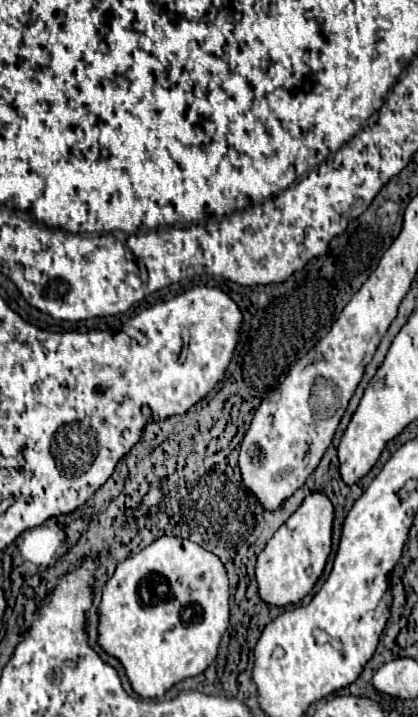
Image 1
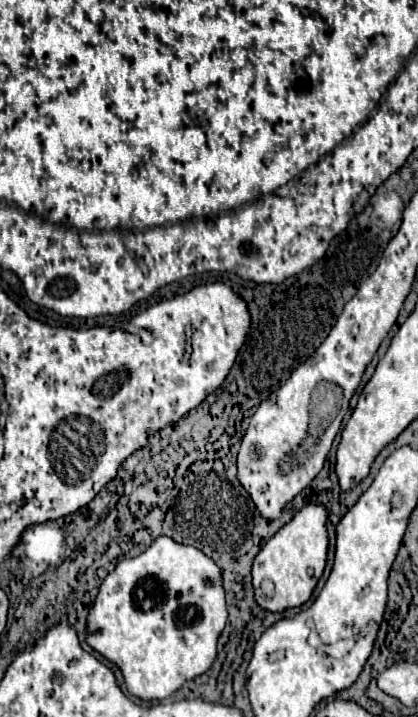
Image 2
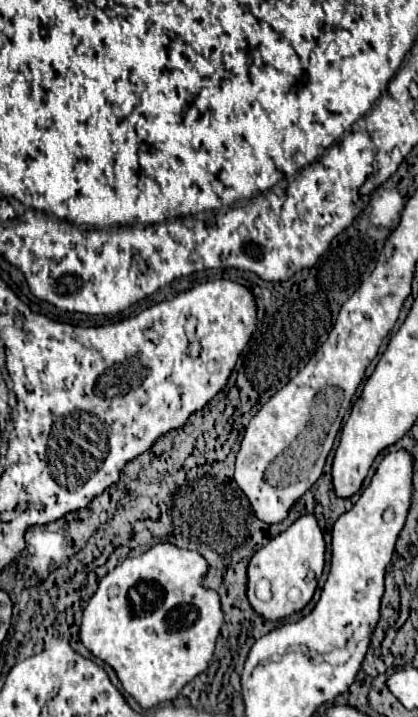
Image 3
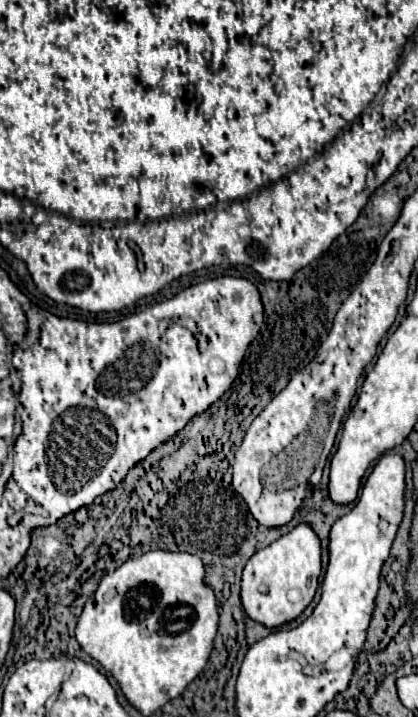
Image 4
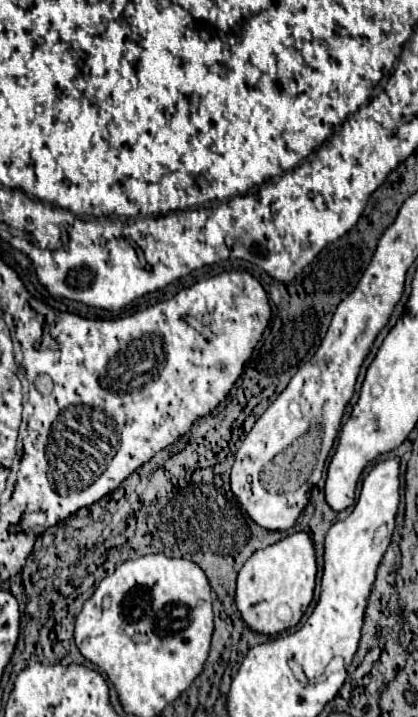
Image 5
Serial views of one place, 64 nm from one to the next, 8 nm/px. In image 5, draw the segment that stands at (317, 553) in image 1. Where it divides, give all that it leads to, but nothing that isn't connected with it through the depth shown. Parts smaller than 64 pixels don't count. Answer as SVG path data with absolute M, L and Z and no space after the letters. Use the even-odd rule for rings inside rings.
M296 532L280 542L254 552L238 572L236 608L248 628L276 636L300 622L314 596L316 556L306 532Z

